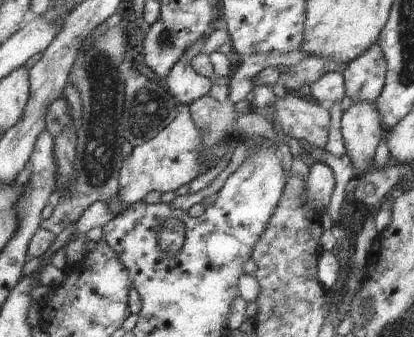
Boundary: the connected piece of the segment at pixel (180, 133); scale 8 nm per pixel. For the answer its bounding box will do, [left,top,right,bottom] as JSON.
[119,105,201,211]

